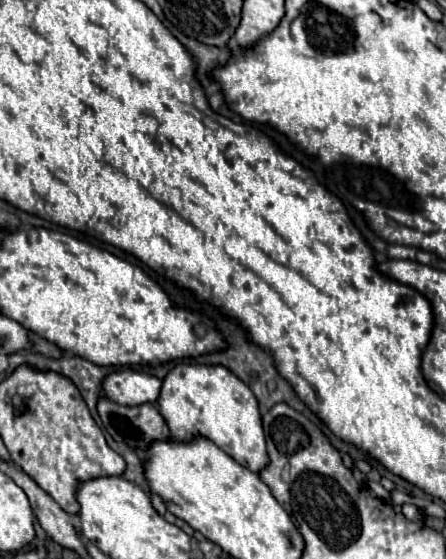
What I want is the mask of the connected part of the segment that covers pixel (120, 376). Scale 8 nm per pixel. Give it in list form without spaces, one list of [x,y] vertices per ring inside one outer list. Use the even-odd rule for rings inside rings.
[[[127,368],[107,374],[101,382],[101,388],[109,400],[123,406],[137,406],[147,402],[153,404],[161,392],[161,380],[147,372]]]

